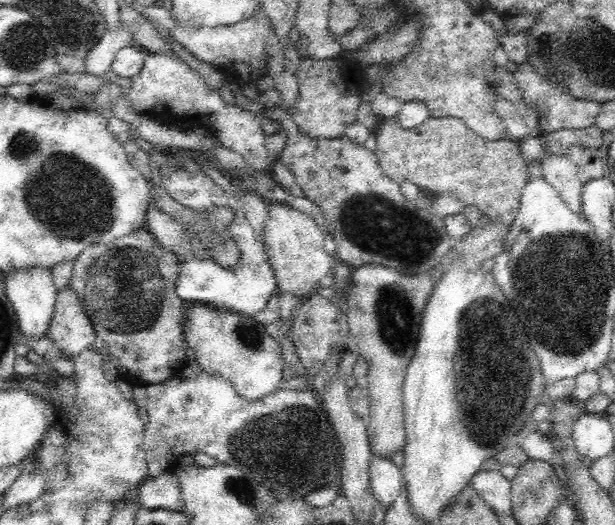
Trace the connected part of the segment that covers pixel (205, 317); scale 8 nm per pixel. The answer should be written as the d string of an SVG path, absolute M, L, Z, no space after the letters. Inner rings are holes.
M200 302L185 315L183 330L184 340L193 350L201 369L229 379L240 397L256 401L278 390L281 385L286 367L282 362L280 344L254 318Z

